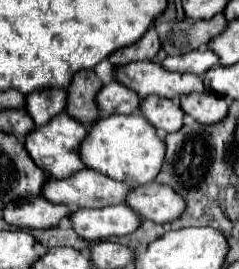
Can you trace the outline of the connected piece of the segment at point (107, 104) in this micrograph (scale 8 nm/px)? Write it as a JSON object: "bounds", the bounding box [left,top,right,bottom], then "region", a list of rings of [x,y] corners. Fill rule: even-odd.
{"bounds":[94,80,140,116],"region":[[[112,80],[110,84],[104,84],[102,90],[98,90],[98,96],[94,98],[98,102],[98,110],[102,110],[102,116],[110,114],[132,114],[140,108],[140,98],[120,82]]]}

